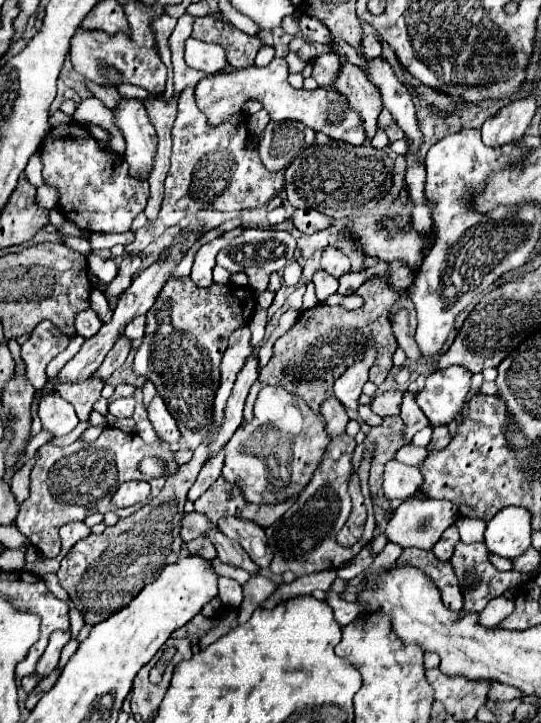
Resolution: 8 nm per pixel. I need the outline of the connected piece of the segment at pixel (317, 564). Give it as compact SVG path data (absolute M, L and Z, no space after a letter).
M348 434L336 436L328 452L324 454L324 460L320 468L316 470L316 476L308 484L308 488L298 496L298 500L284 512L280 522L272 524L266 530L268 544L274 552L274 560L270 564L270 570L274 574L284 574L286 570L292 570L298 576L312 574L312 572L322 572L322 570L338 570L342 564L350 562L358 552L360 546L352 548L342 548L336 540L338 530L346 524L350 512L352 512L352 502L348 494L348 480L352 474L352 464L350 456L354 452L354 438Z

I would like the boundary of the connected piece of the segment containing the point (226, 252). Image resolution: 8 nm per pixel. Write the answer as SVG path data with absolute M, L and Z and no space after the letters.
M244 230L240 236L236 236L230 244L226 244L218 256L216 256L216 264L230 270L232 274L236 272L244 272L250 280L250 286L258 292L266 290L268 286L268 278L272 272L280 270L286 266L286 262L292 258L296 250L296 242L290 236L290 232L286 230Z

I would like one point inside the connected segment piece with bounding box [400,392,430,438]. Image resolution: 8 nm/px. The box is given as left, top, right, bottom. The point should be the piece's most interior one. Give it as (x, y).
(414, 419)

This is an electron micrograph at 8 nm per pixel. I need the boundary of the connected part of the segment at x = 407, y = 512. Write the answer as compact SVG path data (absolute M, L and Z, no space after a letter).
M410 500L410 502L404 502L402 506L396 508L394 516L390 518L388 526L386 526L386 538L388 542L394 542L402 548L424 548L424 550L430 550L442 536L442 532L454 524L454 520L458 518L456 516L458 510L452 502L446 502L446 500Z

